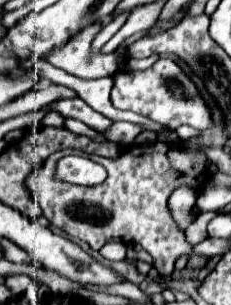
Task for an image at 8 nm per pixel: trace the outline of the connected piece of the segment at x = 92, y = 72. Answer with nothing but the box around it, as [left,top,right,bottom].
[47,25,117,79]

